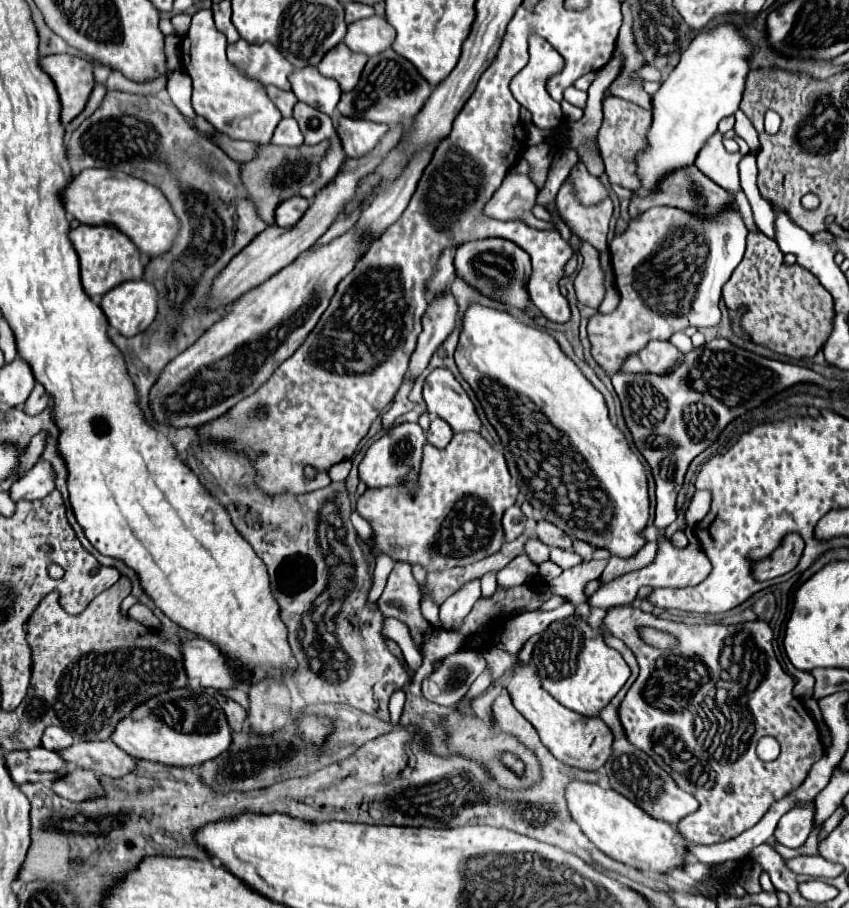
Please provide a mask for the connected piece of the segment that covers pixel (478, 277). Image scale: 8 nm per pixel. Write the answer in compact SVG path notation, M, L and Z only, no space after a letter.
M483 238L483 240L471 240L465 242L457 248L455 254L455 268L457 268L457 276L465 278L471 286L479 288L483 294L505 302L505 304L513 304L517 308L525 308L529 294L527 294L527 280L531 274L531 262L529 256L523 252L523 248L519 248L517 244L513 244L511 240L503 240L503 238Z

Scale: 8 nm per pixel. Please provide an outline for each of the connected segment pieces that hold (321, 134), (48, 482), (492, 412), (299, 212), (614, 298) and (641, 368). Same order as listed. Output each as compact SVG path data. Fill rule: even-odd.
M305 102L295 104L293 118L297 120L307 144L319 144L323 140L329 140L335 134L333 120Z
M39 460L31 470L17 478L11 486L13 500L37 500L45 498L55 490L55 470L47 460Z
M473 302L463 316L455 364L465 382L473 388L487 420L499 434L513 480L541 518L559 526L573 538L607 548L615 556L633 556L645 544L639 532L649 520L649 494L643 464L629 448L623 432L611 424L601 392L583 376L557 340L545 330L523 324L505 310Z
M293 196L279 204L279 208L275 210L275 222L281 228L291 228L299 222L299 218L303 218L307 208L309 208L309 202L303 196Z
M605 276L605 298L599 306L599 312L603 312L603 314L613 312L617 308L617 304L619 304L619 294L613 286L613 276Z
M651 340L641 352L635 356L629 356L623 362L623 372L655 372L655 374L665 374L671 372L681 360L681 352L671 344L663 340Z

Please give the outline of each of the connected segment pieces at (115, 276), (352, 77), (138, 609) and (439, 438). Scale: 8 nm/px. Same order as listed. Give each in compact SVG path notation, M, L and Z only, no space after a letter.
M79 224L69 232L69 238L79 254L81 262L81 282L85 292L93 296L103 296L111 288L119 286L121 282L127 280L139 280L145 272L145 266L141 262L139 250L135 244L117 228L113 226L89 226L89 224Z
M343 42L343 44L339 44L339 48L331 48L331 52L327 52L327 56L323 56L323 60L319 64L319 72L323 76L335 78L339 82L341 90L349 92L359 82L359 76L361 76L365 64L367 64L367 56L351 52L347 48L347 44Z
M133 604L133 606L129 608L129 616L135 618L137 622L149 626L149 628L159 628L159 626L161 626L161 622L159 622L159 618L153 614L153 610L147 608L147 606L143 606L143 604Z
M441 418L431 420L431 426L427 430L429 444L433 444L435 448L445 448L451 442L451 436L453 436L453 430L447 426L445 420L441 420Z

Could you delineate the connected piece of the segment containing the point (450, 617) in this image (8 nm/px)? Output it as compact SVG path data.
M469 580L459 588L459 592L453 592L443 604L441 604L441 622L447 630L453 630L461 624L461 620L469 614L475 600L481 596L481 580Z

